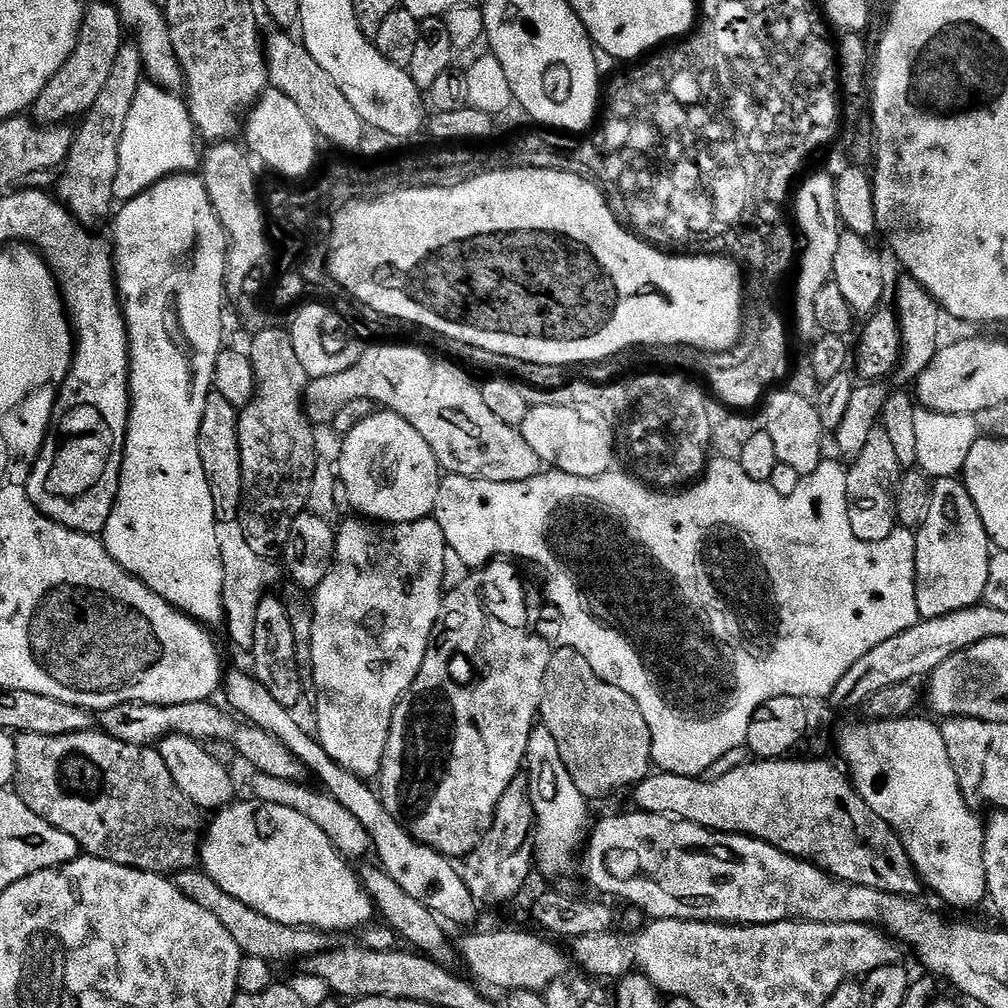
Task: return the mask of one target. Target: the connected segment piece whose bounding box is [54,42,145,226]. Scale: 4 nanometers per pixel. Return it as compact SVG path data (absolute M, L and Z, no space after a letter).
M134 42L120 45L118 58L114 61L112 72L108 75L106 87L98 93L94 106L84 113L79 121L80 129L75 129L72 137L72 149L59 173L60 185L54 188L60 203L65 204L72 217L85 226L97 226L113 211L114 182L118 172L118 146L122 142L122 129L126 126L126 117L145 79L144 63Z

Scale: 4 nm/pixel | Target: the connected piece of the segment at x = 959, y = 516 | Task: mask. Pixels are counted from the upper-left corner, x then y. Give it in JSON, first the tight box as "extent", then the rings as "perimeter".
{"extent":[916,476,992,618],"perimeter":[[[954,476],[933,479],[930,515],[916,532],[916,601],[921,617],[938,618],[981,603],[992,554],[982,518],[963,479]]]}

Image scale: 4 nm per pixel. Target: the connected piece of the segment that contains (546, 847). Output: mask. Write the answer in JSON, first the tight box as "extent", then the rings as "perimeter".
{"extent":[526,722,593,876],"perimeter":[[[542,722],[537,723],[530,734],[526,775],[536,811],[534,852],[538,857],[539,871],[541,868],[548,876],[560,876],[571,870],[572,855],[575,854],[576,847],[578,852],[587,841],[593,820],[592,812],[588,809],[591,808],[590,802],[584,797],[582,790],[574,786],[574,778],[570,778],[570,770],[566,770],[562,754],[558,754],[556,739]]]}

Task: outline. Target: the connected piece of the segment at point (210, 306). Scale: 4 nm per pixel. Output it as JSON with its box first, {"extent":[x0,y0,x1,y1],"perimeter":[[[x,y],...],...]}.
{"extent":[102,174,228,626],"perimeter":[[[177,174],[166,176],[157,184],[150,185],[145,192],[127,201],[116,216],[116,240],[114,239],[114,259],[116,262],[116,287],[120,293],[120,302],[124,310],[124,321],[128,327],[128,357],[132,360],[128,367],[128,390],[130,407],[128,410],[128,433],[124,439],[124,461],[120,471],[120,485],[114,502],[114,510],[106,522],[102,539],[110,558],[118,562],[129,576],[138,578],[154,594],[158,594],[167,604],[172,604],[178,611],[184,612],[193,620],[199,620],[205,626],[220,624],[224,619],[224,567],[222,550],[218,550],[218,523],[214,514],[214,498],[210,498],[210,482],[206,470],[202,470],[202,458],[198,450],[198,438],[202,426],[202,410],[206,410],[206,398],[213,391],[214,362],[218,358],[224,336],[224,292],[226,293],[226,273],[228,271],[228,236],[212,203],[208,201],[208,192],[204,181],[196,174]]]}

